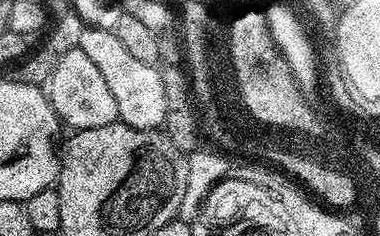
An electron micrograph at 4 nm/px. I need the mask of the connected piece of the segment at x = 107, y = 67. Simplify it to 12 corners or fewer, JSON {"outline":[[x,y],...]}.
{"outline":[[83,27],[78,48],[116,98],[118,119],[161,129],[170,100],[155,65],[113,31]]}

